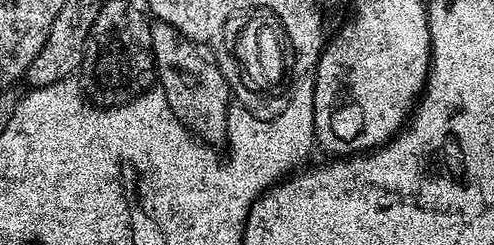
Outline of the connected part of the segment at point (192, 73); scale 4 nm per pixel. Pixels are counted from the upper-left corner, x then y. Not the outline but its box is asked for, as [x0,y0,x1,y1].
[151,21,230,144]

